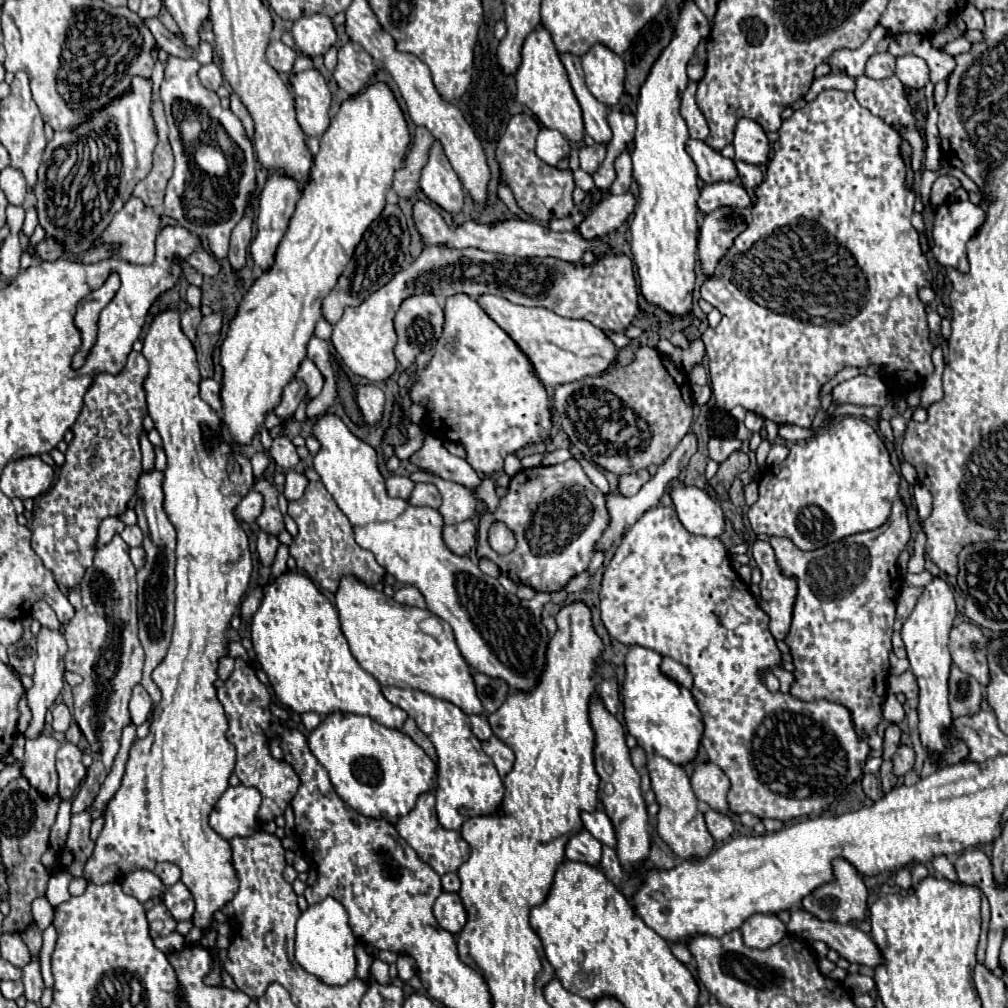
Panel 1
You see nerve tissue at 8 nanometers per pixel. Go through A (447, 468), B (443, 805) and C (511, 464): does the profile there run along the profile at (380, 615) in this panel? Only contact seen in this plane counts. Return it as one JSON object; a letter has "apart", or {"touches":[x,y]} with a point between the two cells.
{"A":"apart","B":{"touches":[429,694]},"C":"apart"}

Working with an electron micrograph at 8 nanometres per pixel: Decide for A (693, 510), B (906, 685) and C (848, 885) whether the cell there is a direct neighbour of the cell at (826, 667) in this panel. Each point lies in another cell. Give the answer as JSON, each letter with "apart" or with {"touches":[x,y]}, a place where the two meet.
{"A":"apart","B":{"touches":[886,684]},"C":"apart"}

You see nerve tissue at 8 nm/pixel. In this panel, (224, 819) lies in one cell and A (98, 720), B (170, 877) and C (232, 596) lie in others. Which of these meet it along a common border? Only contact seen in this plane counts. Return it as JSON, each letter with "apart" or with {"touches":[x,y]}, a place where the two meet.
{"A":"apart","B":"apart","C":{"touches":[208,816]}}

